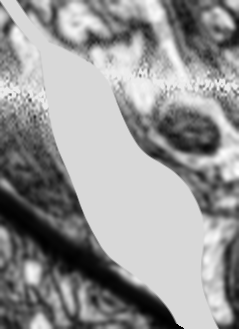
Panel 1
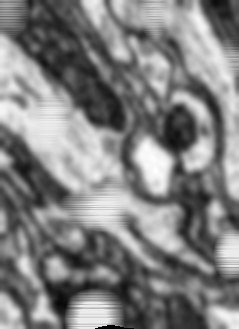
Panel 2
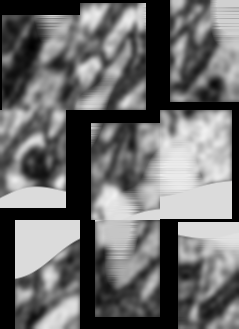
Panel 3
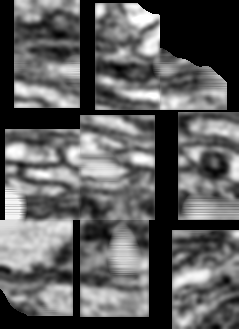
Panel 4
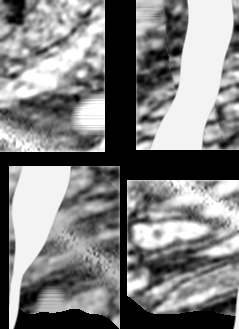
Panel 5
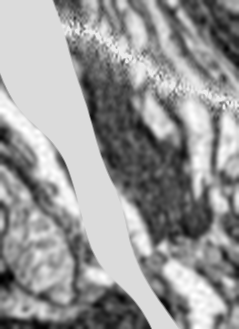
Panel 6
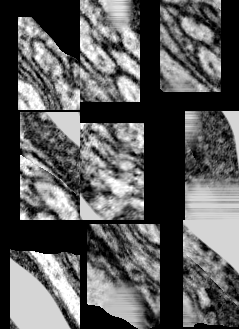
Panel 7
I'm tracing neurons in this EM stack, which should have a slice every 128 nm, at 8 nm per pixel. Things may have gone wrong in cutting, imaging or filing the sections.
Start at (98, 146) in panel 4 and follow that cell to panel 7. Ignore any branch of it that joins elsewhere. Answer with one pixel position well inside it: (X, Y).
(135, 97)

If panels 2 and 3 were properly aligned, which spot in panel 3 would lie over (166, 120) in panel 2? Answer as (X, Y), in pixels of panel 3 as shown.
(54, 143)

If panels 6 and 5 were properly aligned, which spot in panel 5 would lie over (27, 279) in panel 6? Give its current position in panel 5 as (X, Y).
(24, 29)

